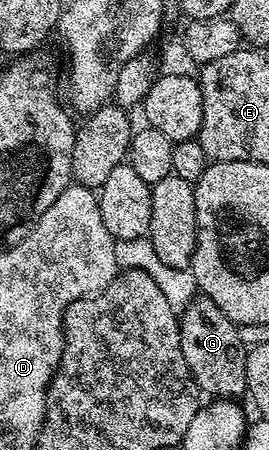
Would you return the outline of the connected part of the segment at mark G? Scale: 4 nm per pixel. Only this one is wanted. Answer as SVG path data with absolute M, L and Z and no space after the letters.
M196 295L182 309L179 316L181 354L185 354L185 362L200 393L207 395L208 392L211 398L239 398L246 393L245 358L248 347L243 344L239 330L240 325L233 323L225 310L205 295Z

